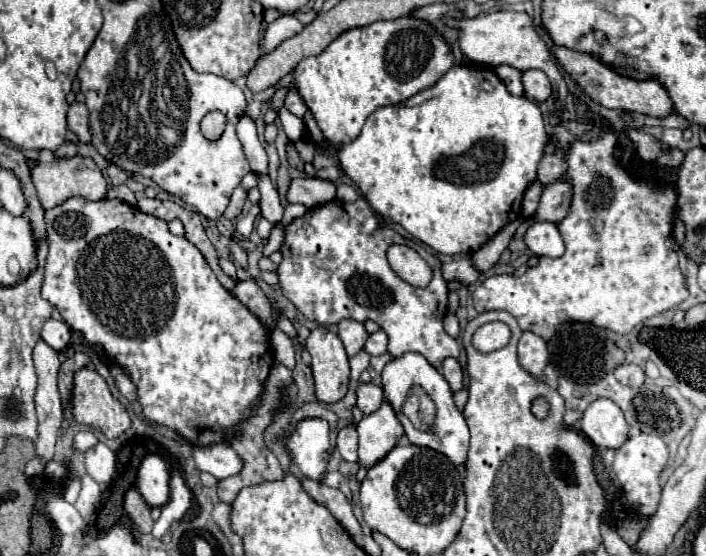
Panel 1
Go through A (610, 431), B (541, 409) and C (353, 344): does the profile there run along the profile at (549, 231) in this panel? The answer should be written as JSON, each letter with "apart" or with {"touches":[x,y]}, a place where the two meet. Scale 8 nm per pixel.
{"A":"apart","B":"apart","C":"apart"}

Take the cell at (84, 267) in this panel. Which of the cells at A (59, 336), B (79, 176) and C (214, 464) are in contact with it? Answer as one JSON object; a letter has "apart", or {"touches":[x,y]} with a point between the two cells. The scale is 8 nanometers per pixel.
{"A":{"touches":[68,325]},"B":{"touches":[72,197]},"C":{"touches":[210,443]}}

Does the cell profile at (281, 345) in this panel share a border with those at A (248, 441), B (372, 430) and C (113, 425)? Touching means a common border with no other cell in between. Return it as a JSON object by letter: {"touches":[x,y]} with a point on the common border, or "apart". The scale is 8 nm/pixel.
{"A":{"touches":[282,363]},"B":"apart","C":"apart"}

